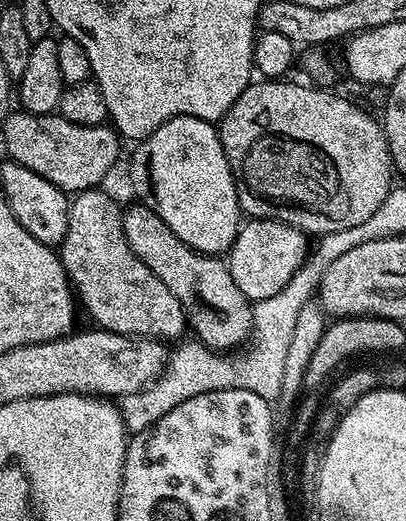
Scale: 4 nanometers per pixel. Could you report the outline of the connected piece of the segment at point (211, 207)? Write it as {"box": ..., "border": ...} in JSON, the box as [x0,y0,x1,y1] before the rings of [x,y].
{"box":[130,116,244,253],"border":[[[177,116],[161,124],[135,148],[138,149],[130,164],[130,180],[134,183],[135,194],[150,207],[149,211],[161,218],[172,230],[172,234],[176,234],[178,240],[183,240],[195,252],[229,253],[244,213],[238,204],[236,182],[218,137],[217,127],[211,121],[195,116]]]}

